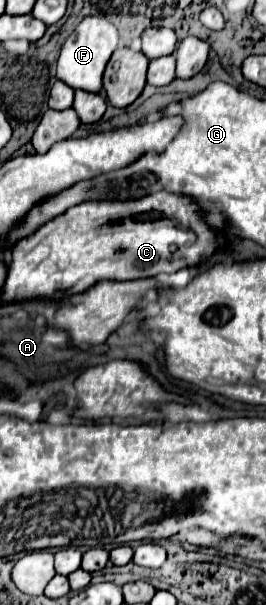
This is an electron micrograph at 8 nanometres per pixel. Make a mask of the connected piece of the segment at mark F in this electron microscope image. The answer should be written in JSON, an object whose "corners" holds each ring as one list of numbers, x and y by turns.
{"corners":[[88,16,76,26,76,30,62,44,56,62,56,76,70,88,98,92,102,88,102,70,116,48,118,48,118,32,114,24,110,24,104,16]]}

